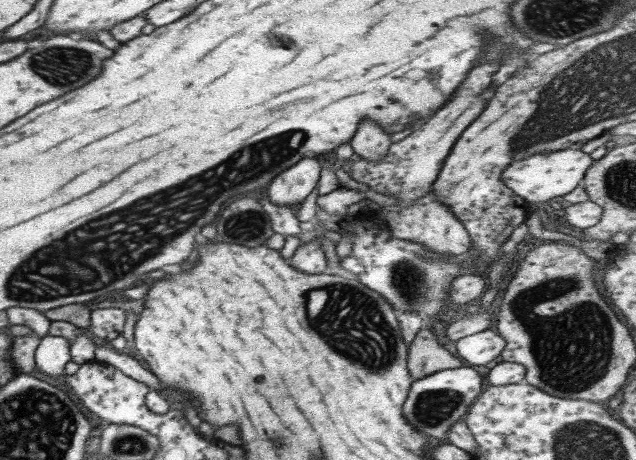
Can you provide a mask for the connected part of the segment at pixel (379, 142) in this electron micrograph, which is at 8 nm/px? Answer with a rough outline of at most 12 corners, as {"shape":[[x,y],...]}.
{"shape":[[360,121],[352,151],[381,162],[390,139],[374,121]]}

